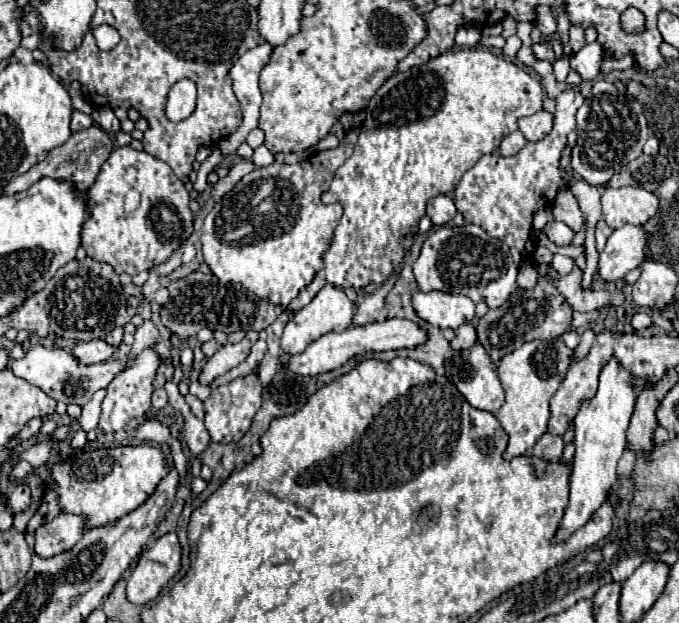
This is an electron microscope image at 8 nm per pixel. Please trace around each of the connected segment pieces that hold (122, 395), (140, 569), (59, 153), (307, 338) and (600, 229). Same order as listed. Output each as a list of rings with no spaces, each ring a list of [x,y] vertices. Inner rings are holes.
[[[145,348],[143,352],[139,352],[133,362],[123,370],[119,372],[113,382],[109,384],[109,392],[103,400],[103,412],[101,412],[101,420],[99,420],[99,428],[97,430],[103,430],[103,432],[117,432],[121,430],[129,420],[133,418],[139,418],[139,416],[145,416],[151,408],[151,394],[153,394],[153,380],[155,380],[155,374],[157,374],[157,368],[159,368],[161,360],[159,360],[159,354],[153,350],[153,348]]]
[[[169,532],[161,538],[157,538],[155,544],[147,546],[141,552],[139,562],[137,562],[137,566],[131,572],[129,582],[127,582],[127,598],[133,604],[147,604],[147,602],[155,600],[159,596],[159,592],[163,590],[163,586],[179,572],[179,568],[181,568],[181,544],[177,540],[177,534]]]
[[[91,126],[87,130],[81,130],[81,132],[75,132],[71,134],[71,138],[57,146],[55,150],[51,150],[51,154],[47,154],[47,158],[35,166],[31,166],[23,176],[17,176],[13,180],[9,180],[1,192],[3,194],[17,194],[17,192],[23,192],[27,190],[31,184],[35,184],[39,178],[43,176],[51,176],[51,178],[63,178],[63,180],[71,180],[75,182],[81,190],[87,190],[93,186],[103,162],[109,158],[109,154],[113,152],[113,138],[107,136],[107,132],[103,132],[103,128],[99,126]]]
[[[325,284],[317,296],[307,304],[303,306],[285,326],[285,332],[281,336],[281,350],[285,354],[301,354],[311,342],[315,342],[317,338],[321,338],[323,334],[327,332],[339,332],[339,330],[345,330],[347,326],[351,326],[353,322],[353,312],[355,312],[355,306],[353,302],[345,296],[345,292],[341,288],[335,288],[331,284]]]
[[[603,220],[597,222],[597,228],[595,228],[595,236],[597,236],[597,252],[603,250],[603,246],[605,246],[605,242],[607,242],[607,238],[609,238],[611,232],[613,232],[613,230],[611,230]]]

